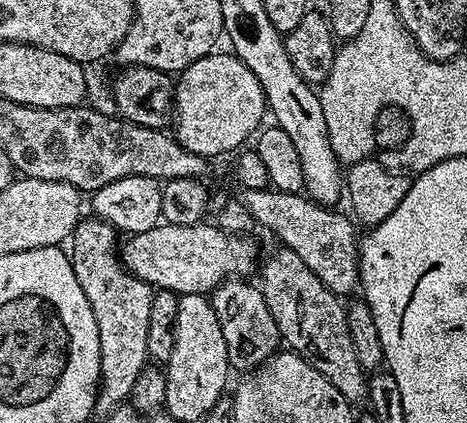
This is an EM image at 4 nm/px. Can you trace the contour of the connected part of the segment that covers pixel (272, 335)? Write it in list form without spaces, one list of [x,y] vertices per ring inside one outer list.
[[[240,278],[225,280],[210,294],[214,314],[218,314],[218,326],[222,326],[222,338],[226,338],[228,363],[240,374],[247,374],[260,367],[264,361],[276,355],[281,347],[280,331],[274,322],[274,314],[266,306],[266,298],[255,283]]]

